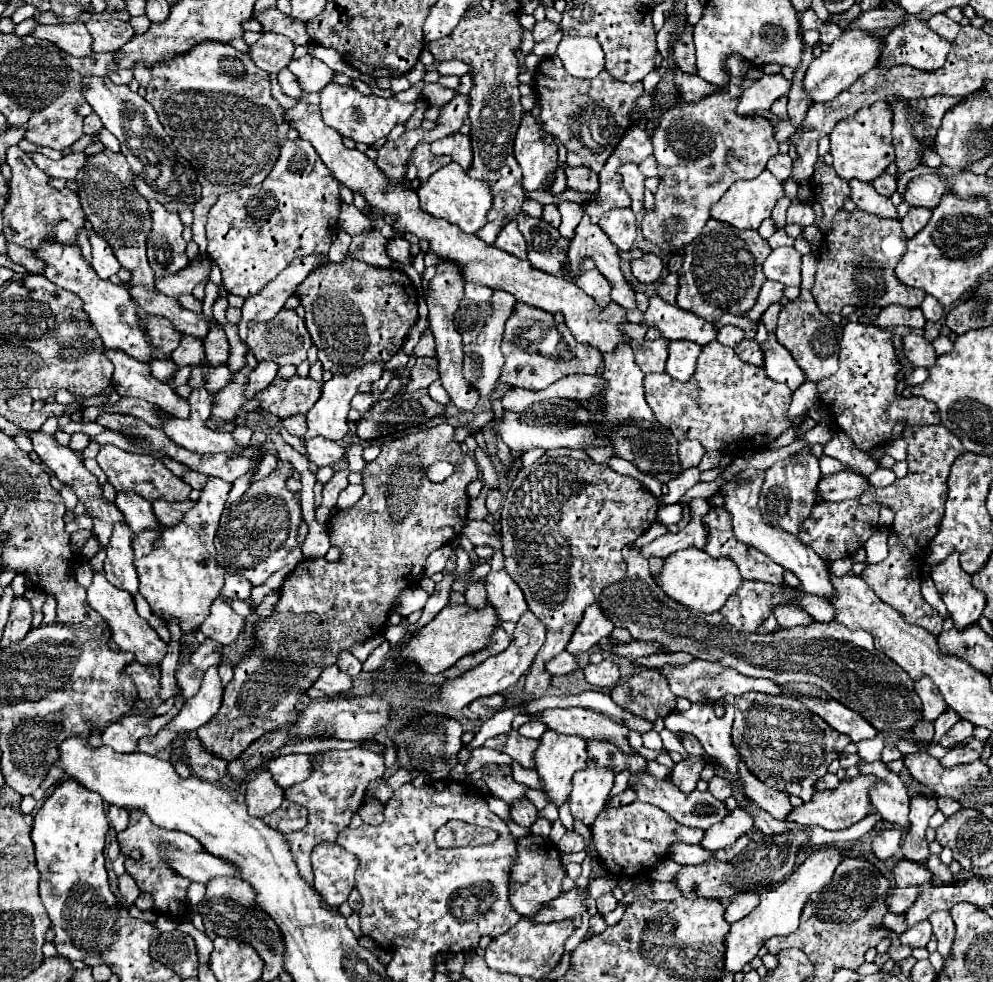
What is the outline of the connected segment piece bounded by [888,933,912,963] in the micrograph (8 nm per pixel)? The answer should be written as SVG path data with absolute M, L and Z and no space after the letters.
M892 933L892 935L890 935L890 941L892 941L892 945L890 945L890 949L888 949L888 955L890 955L890 959L894 959L896 963L912 955L912 949L910 949L910 947L900 945L900 941L898 941L898 935L896 935L896 933Z

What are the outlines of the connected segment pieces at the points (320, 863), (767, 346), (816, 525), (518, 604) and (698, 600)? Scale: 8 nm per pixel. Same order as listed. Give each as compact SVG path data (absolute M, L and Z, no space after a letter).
M324 841L312 851L312 869L316 875L316 891L322 899L338 907L344 903L354 889L354 871L358 859L342 849L338 843Z
M774 335L762 343L764 351L764 369L766 375L778 383L786 383L792 391L796 391L802 383L806 383L804 371L796 365L786 347L782 347Z
M848 499L840 503L820 501L814 505L810 517L800 525L798 537L826 561L850 557L854 551L864 547L864 543L880 529L878 511L880 511L878 503L862 505L858 499Z
M490 571L486 577L486 591L488 591L488 603L498 611L500 621L512 621L518 623L524 611L528 611L528 603L524 601L524 593L518 589L518 585L508 577L508 573L502 571Z
M682 549L664 559L664 569L658 577L658 583L666 595L670 595L674 601L686 605L688 609L702 611L702 613L712 613L718 611L726 599L736 593L742 585L740 571L736 569L734 561L724 559L714 559L708 557L708 553L702 553L702 549Z

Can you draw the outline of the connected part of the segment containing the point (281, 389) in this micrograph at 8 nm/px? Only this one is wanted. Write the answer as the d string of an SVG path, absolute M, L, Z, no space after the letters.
M294 375L290 381L276 377L274 383L258 391L254 399L260 401L260 409L268 411L272 417L288 419L290 415L308 413L320 399L322 385L322 381L314 381L312 377Z

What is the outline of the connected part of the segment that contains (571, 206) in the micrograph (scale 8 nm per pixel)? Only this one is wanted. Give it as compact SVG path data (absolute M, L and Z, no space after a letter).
M562 201L558 205L558 211L562 215L562 223L558 227L558 231L562 233L562 237L568 237L572 239L574 237L574 229L576 225L580 223L582 215L584 215L584 209L580 203L574 203L574 201Z

